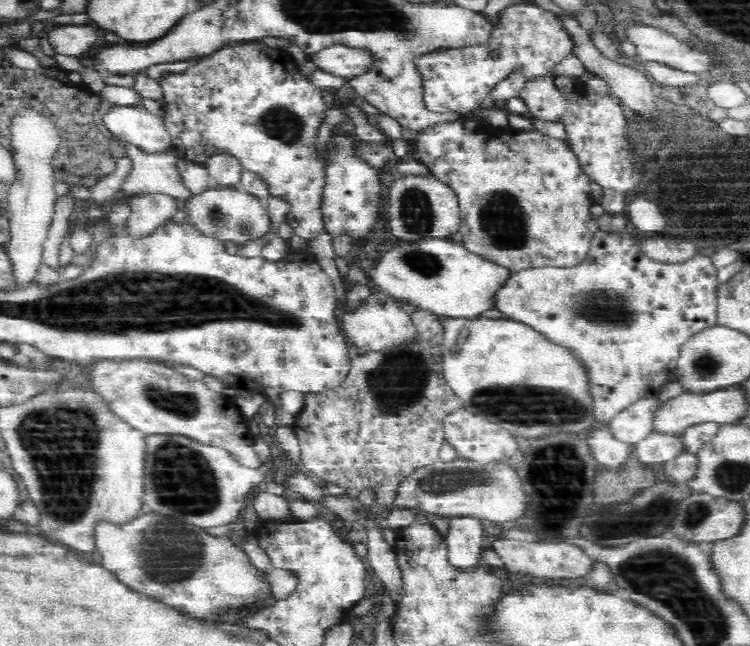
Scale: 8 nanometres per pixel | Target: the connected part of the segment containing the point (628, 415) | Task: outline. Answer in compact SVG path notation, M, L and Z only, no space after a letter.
M646 397L633 402L608 424L617 440L635 446L654 435L654 420L662 410L662 400Z

